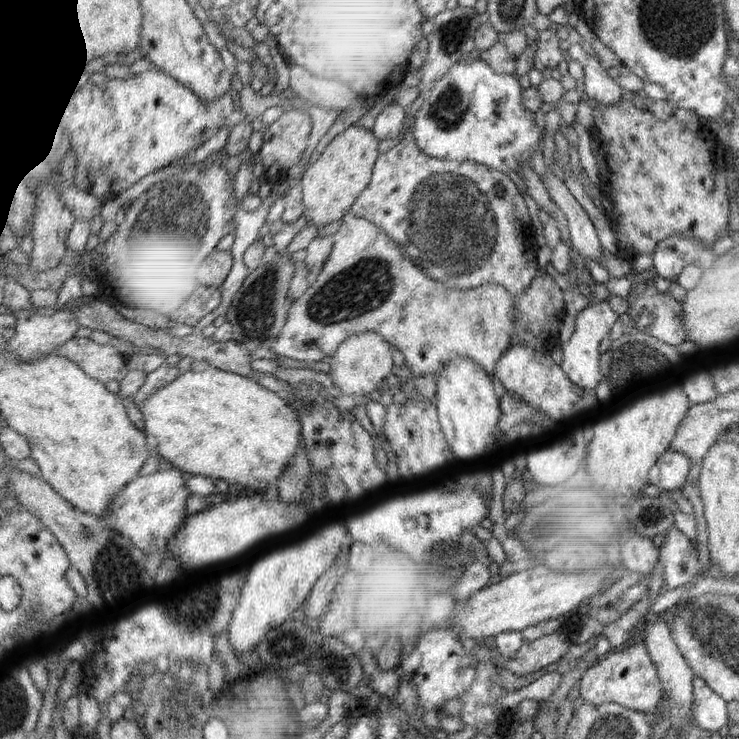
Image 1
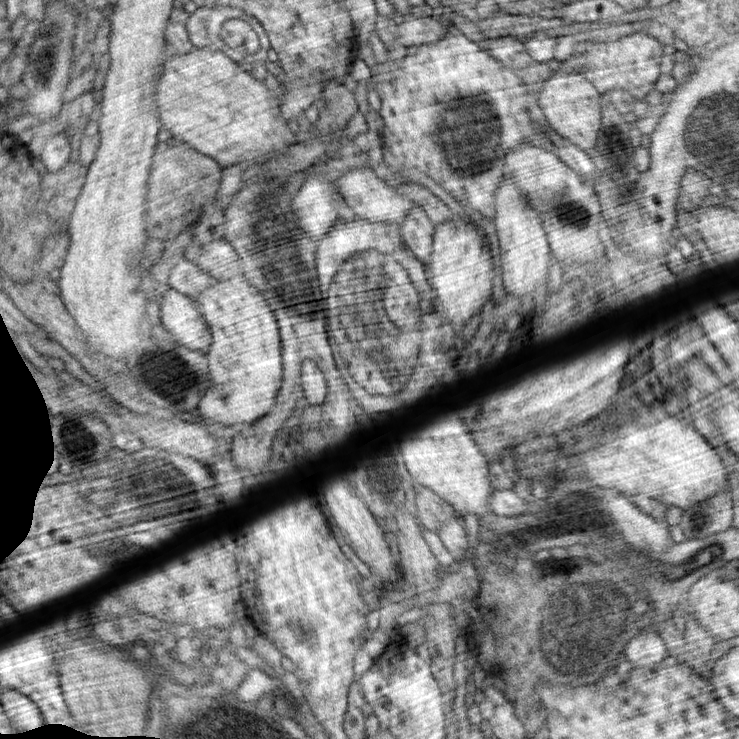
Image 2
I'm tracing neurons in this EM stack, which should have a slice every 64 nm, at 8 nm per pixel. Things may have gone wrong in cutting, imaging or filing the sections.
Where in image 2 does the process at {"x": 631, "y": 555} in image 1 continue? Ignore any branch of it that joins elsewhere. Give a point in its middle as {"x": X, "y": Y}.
{"x": 245, "y": 360}

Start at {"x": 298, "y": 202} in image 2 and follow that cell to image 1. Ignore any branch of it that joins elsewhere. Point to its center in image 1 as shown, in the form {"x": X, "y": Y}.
{"x": 581, "y": 362}

